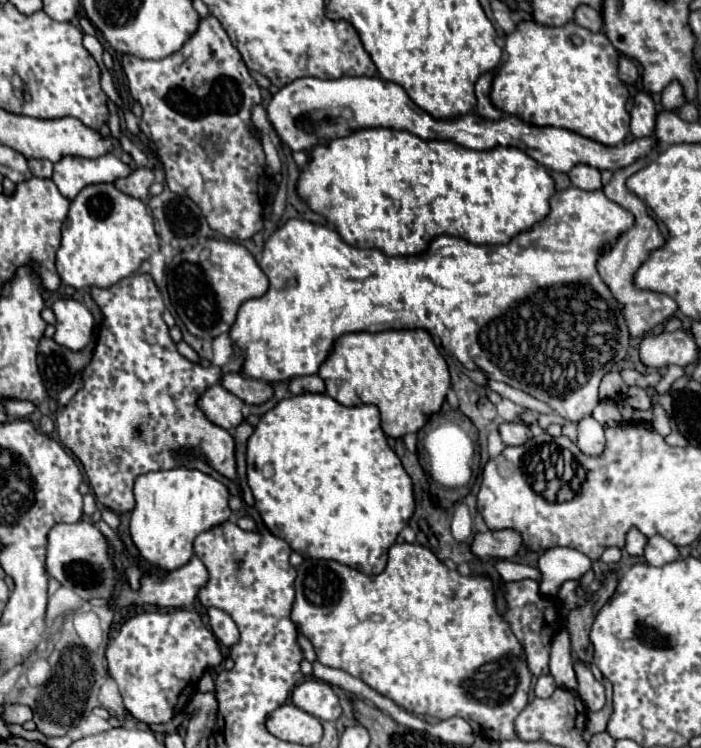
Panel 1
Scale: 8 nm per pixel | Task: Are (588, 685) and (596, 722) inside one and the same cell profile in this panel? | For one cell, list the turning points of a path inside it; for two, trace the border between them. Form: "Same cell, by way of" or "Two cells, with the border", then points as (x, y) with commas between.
Two cells, with the border (588, 712), (600, 711), (605, 706), (606, 701)

